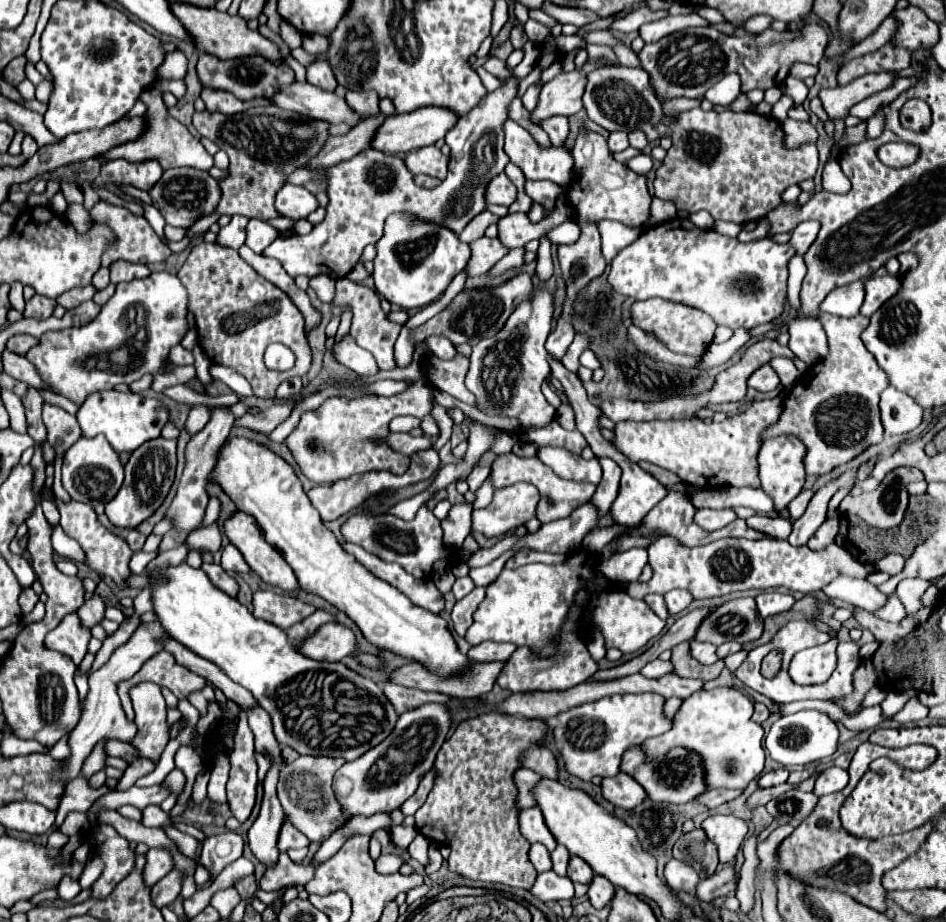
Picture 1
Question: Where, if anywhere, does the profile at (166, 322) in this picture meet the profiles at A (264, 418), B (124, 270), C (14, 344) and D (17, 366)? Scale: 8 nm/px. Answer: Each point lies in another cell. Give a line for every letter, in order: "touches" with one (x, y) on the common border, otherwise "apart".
A: apart
B: touches (135, 278)
C: touches (32, 347)
D: touches (39, 374)

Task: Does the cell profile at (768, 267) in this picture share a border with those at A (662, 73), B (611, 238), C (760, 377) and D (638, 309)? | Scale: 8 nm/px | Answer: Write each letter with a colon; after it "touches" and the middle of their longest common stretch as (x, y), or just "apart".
A: apart
B: touches (627, 246)
C: apart
D: touches (682, 304)

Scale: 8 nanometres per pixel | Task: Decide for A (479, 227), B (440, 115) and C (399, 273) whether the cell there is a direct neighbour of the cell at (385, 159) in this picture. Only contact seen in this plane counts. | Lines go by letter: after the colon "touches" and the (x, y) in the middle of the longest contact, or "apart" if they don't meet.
A: touches (471, 220)
B: touches (382, 150)
C: touches (415, 220)

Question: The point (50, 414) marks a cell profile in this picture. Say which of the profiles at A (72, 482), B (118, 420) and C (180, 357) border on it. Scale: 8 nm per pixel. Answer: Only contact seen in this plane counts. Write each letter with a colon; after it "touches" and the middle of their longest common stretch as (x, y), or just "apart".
A: touches (74, 443)
B: touches (78, 425)
C: apart

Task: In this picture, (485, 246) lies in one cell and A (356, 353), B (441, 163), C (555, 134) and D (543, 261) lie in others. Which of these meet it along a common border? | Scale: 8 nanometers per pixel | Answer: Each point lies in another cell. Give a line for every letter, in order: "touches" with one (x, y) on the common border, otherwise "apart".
A: apart
B: apart
C: apart
D: apart

